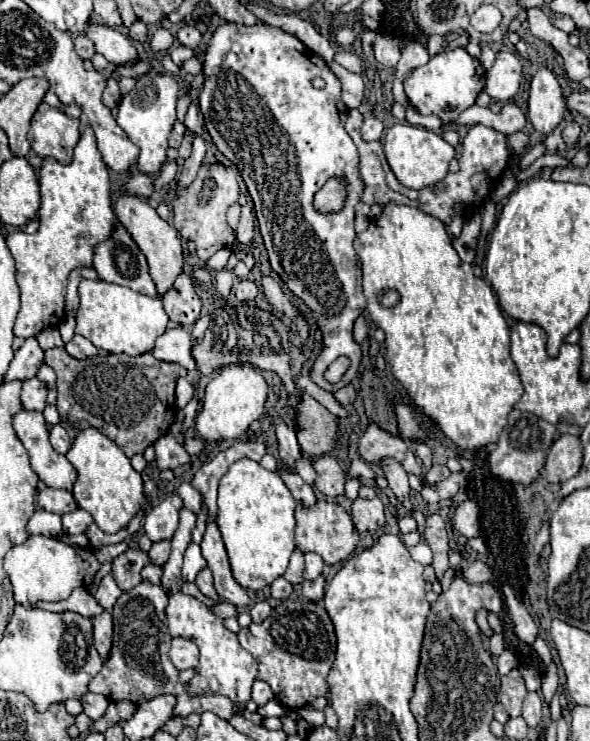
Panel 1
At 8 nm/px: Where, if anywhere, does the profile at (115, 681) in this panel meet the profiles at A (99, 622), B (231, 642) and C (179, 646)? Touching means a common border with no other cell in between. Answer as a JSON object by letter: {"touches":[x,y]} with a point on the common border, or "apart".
{"A":{"touches":[112,637]},"B":{"touches":[211,692]},"C":{"touches":[170,658]}}

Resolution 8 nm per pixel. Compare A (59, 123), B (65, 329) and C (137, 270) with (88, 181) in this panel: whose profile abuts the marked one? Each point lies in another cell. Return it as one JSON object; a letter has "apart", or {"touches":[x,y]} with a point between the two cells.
{"A":{"touches":[72,153]},"B":{"touches":[62,320]},"C":{"touches":[100,244]}}

